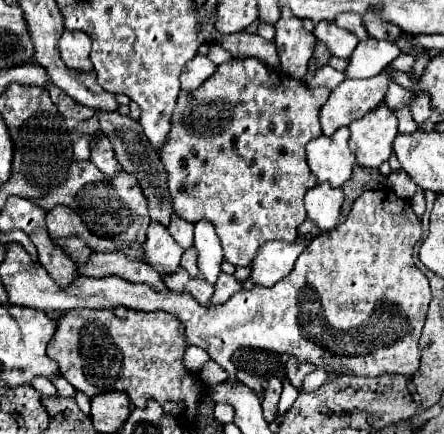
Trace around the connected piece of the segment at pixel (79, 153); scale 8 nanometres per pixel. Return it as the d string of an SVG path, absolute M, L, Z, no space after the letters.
M74 133L71 134L71 142L73 142L73 160L88 160L90 158L89 142L91 135L77 136Z

